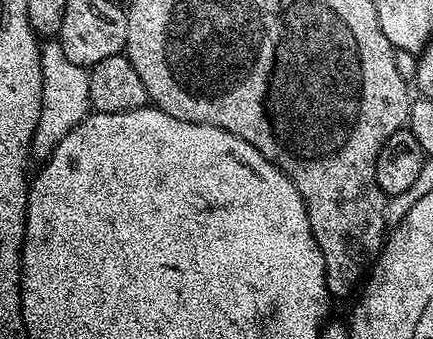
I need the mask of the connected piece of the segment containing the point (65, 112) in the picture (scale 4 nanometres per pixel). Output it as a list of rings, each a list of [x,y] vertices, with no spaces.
[[[47,40],[42,43],[39,51],[41,56],[41,112],[42,116],[37,120],[37,128],[33,132],[30,153],[39,157],[39,160],[46,160],[51,157],[52,152],[57,148],[65,136],[81,120],[85,120],[87,115],[92,113],[91,101],[89,100],[89,73],[84,67],[73,64],[69,56],[61,48],[57,40]]]

